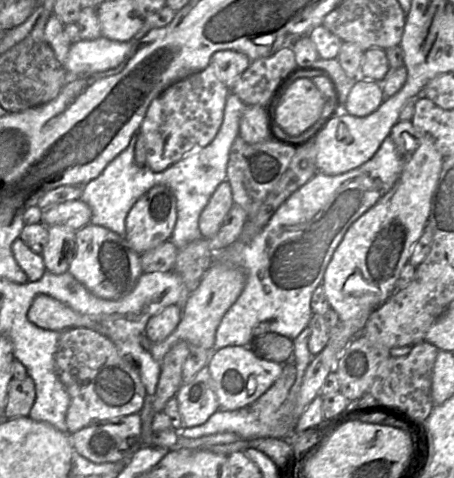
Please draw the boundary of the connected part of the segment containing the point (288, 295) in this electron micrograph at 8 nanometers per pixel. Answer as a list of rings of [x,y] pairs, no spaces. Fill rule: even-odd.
[[[389,135],[383,140],[374,156],[361,166],[339,175],[326,175],[317,172],[281,204],[268,224],[250,242],[242,243],[237,240],[222,251],[215,252],[215,262],[225,262],[238,266],[245,272],[247,280],[241,295],[225,313],[217,328],[213,350],[226,346],[250,346],[254,338],[252,334],[253,327],[259,322],[268,322],[271,332],[293,340],[294,351],[290,361],[296,365],[296,380],[290,389],[287,400],[276,411],[266,417],[259,417],[259,413],[251,410],[251,405],[233,411],[220,408],[204,424],[178,431],[180,437],[195,439],[224,432],[235,433],[243,439],[290,437],[295,429],[293,416],[295,396],[301,387],[305,371],[313,358],[308,348],[311,334],[309,322],[313,316],[311,309],[312,294],[322,283],[325,270],[333,253],[349,227],[394,186],[400,177],[402,166],[402,159]]]

